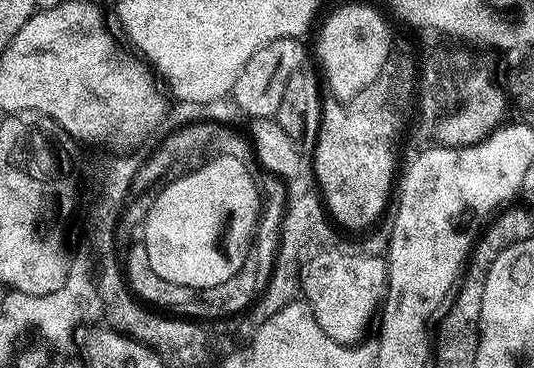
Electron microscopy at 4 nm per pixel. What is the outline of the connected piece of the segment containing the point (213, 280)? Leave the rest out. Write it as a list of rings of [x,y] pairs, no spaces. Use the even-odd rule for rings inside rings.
[[[218,153],[211,157],[210,162],[202,164],[198,170],[193,170],[190,174],[185,174],[182,178],[174,180],[170,186],[162,188],[158,194],[152,199],[152,206],[149,214],[146,215],[143,223],[143,241],[147,248],[147,260],[151,260],[151,268],[155,268],[155,272],[159,272],[159,276],[163,276],[163,280],[167,280],[171,284],[179,284],[180,286],[190,286],[196,290],[206,290],[215,284],[223,284],[223,280],[231,280],[231,276],[235,276],[235,272],[239,272],[239,268],[243,264],[243,260],[249,254],[249,248],[253,245],[255,231],[257,229],[257,219],[262,211],[262,195],[259,193],[259,182],[253,179],[253,174],[248,170],[246,163],[239,159],[232,158],[229,155]]]

